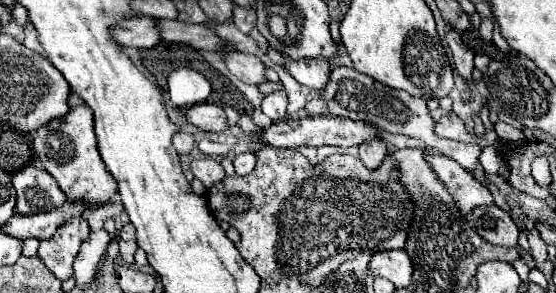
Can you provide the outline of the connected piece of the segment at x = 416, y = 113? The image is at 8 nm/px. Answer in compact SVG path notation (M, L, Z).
M339 66L339 68L331 70L331 80L327 82L327 86L323 90L323 100L329 106L333 116L361 120L361 122L373 124L373 126L377 126L381 130L387 130L387 132L393 132L393 134L405 134L405 136L421 138L421 142L427 148L437 148L447 158L453 158L455 162L459 162L465 170L475 172L475 168L477 168L481 148L475 146L475 144L461 144L461 142L445 140L445 138L437 136L435 130L433 130L435 122L429 116L429 108L425 104L425 98L421 98L421 96L411 96L405 90L389 88L381 82L375 82L367 74L357 72L355 68Z

